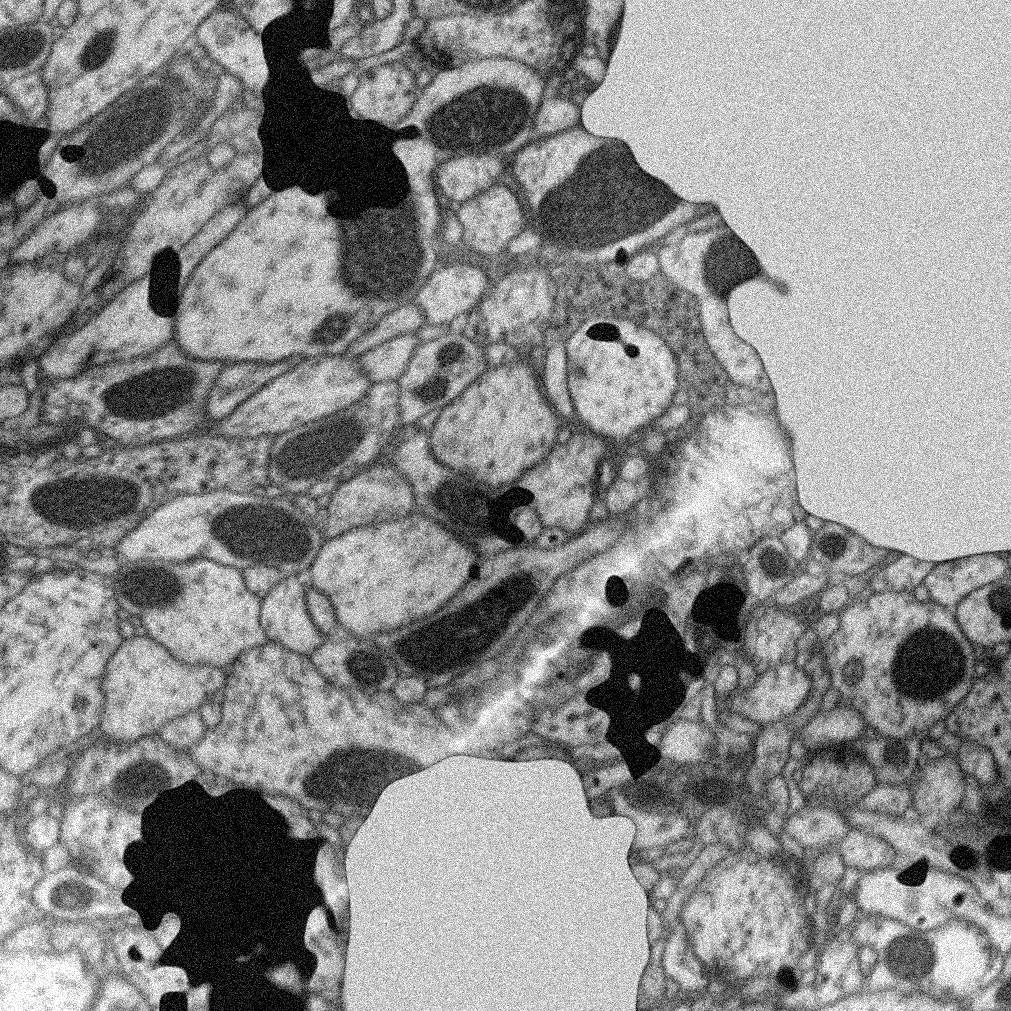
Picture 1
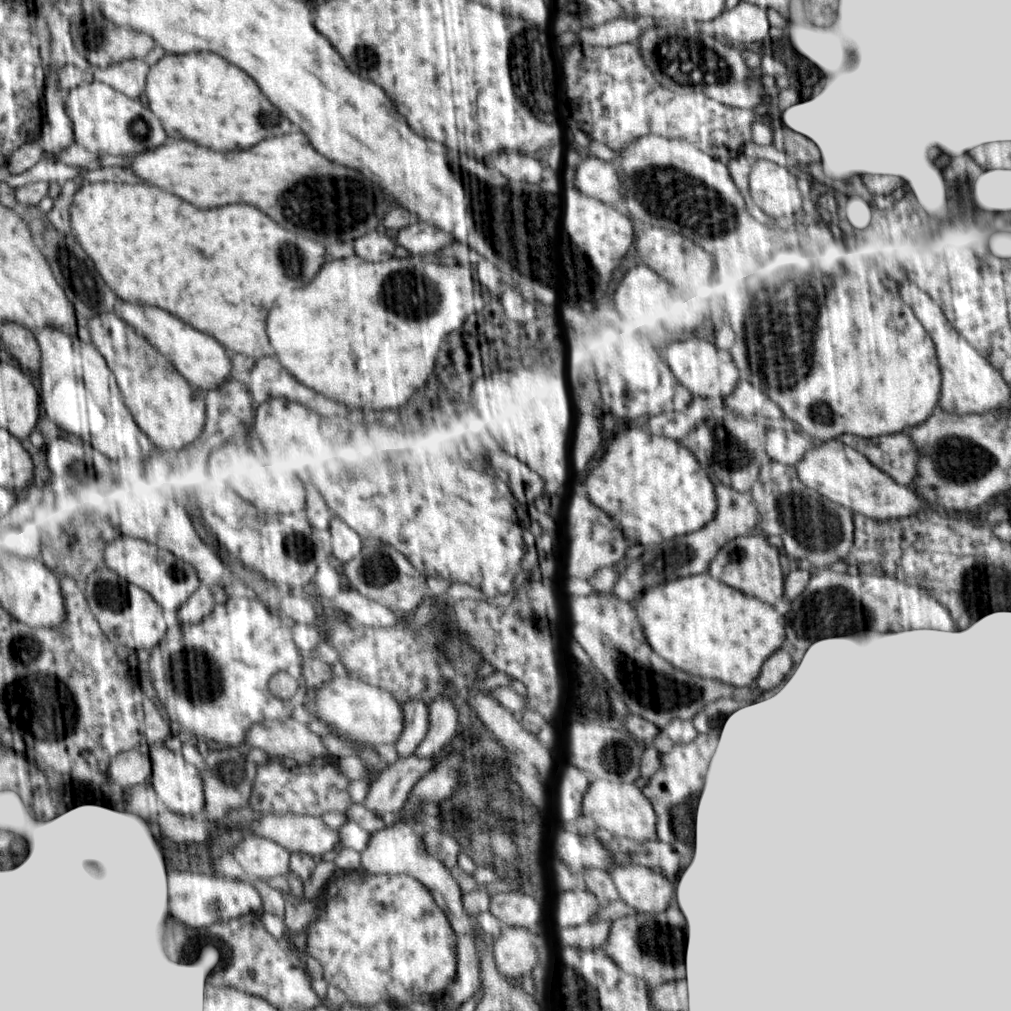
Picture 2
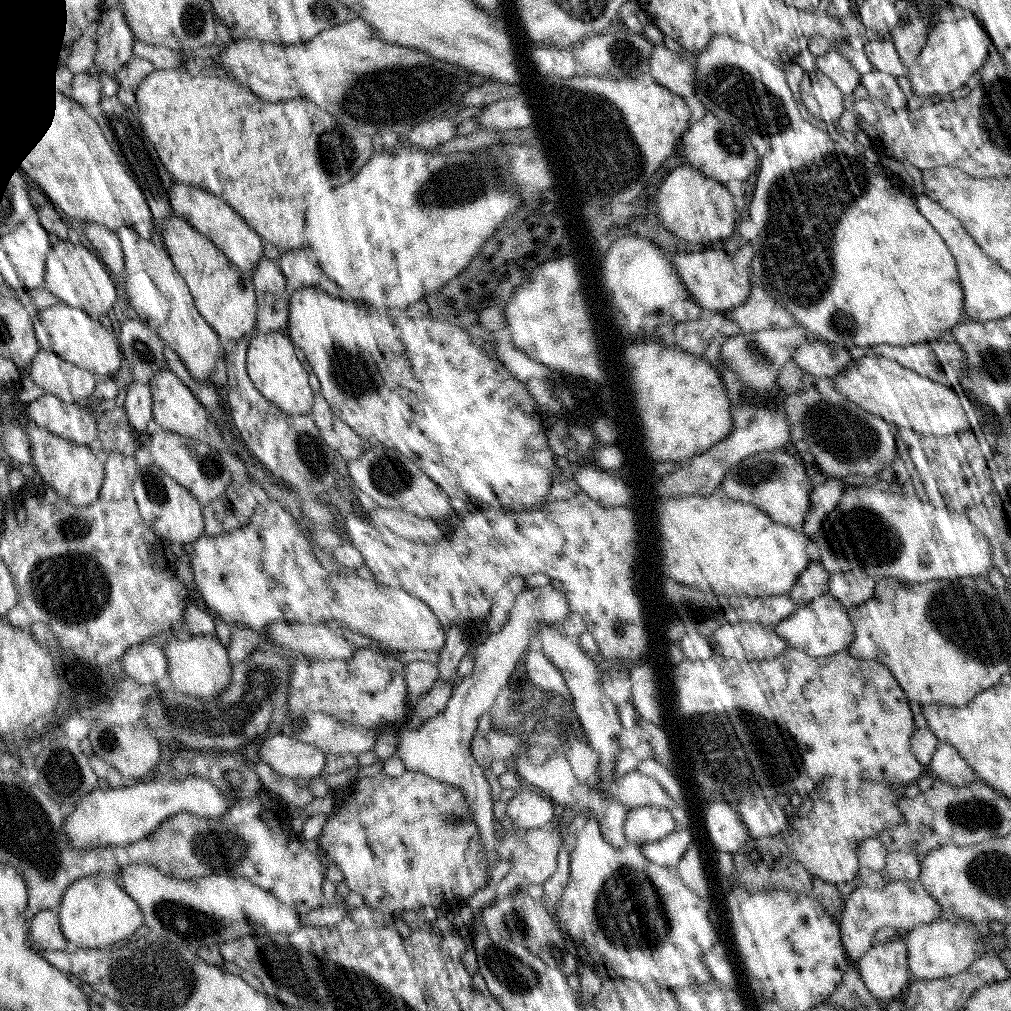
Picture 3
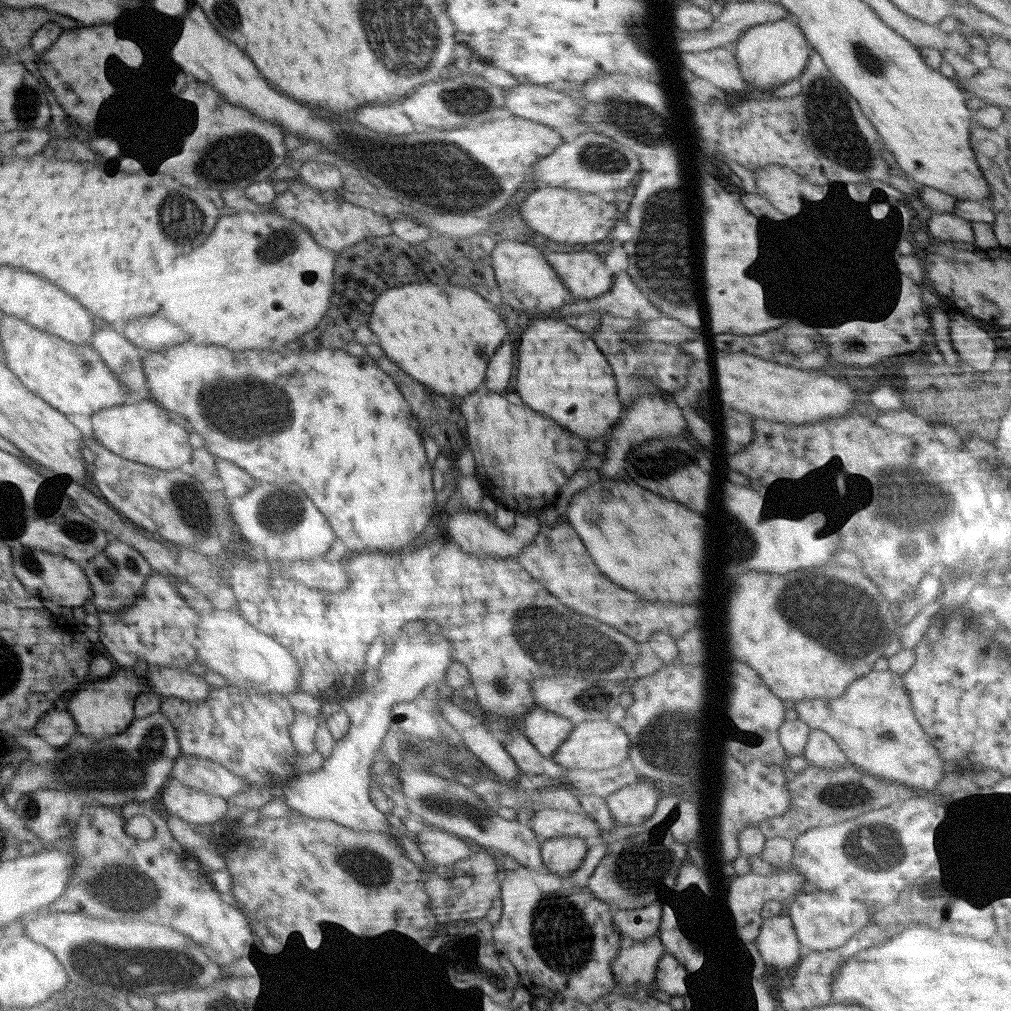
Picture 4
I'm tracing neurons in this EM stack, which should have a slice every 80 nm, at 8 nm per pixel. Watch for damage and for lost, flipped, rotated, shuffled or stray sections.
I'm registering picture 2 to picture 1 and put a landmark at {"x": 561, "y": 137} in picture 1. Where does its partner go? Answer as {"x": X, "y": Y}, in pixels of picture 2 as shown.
{"x": 585, "y": 191}

